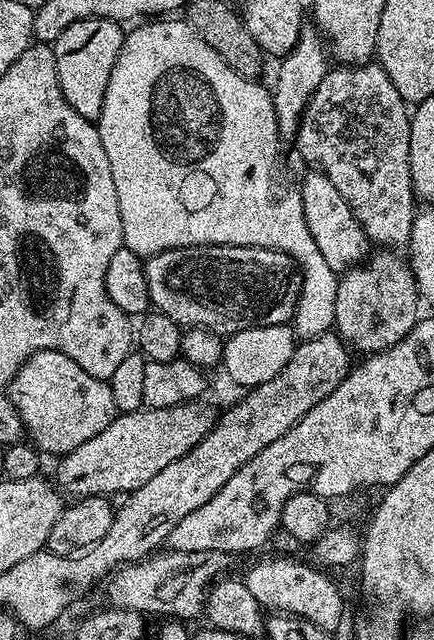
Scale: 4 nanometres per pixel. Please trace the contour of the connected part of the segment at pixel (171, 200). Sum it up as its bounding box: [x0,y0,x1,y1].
[98,17,302,257]

